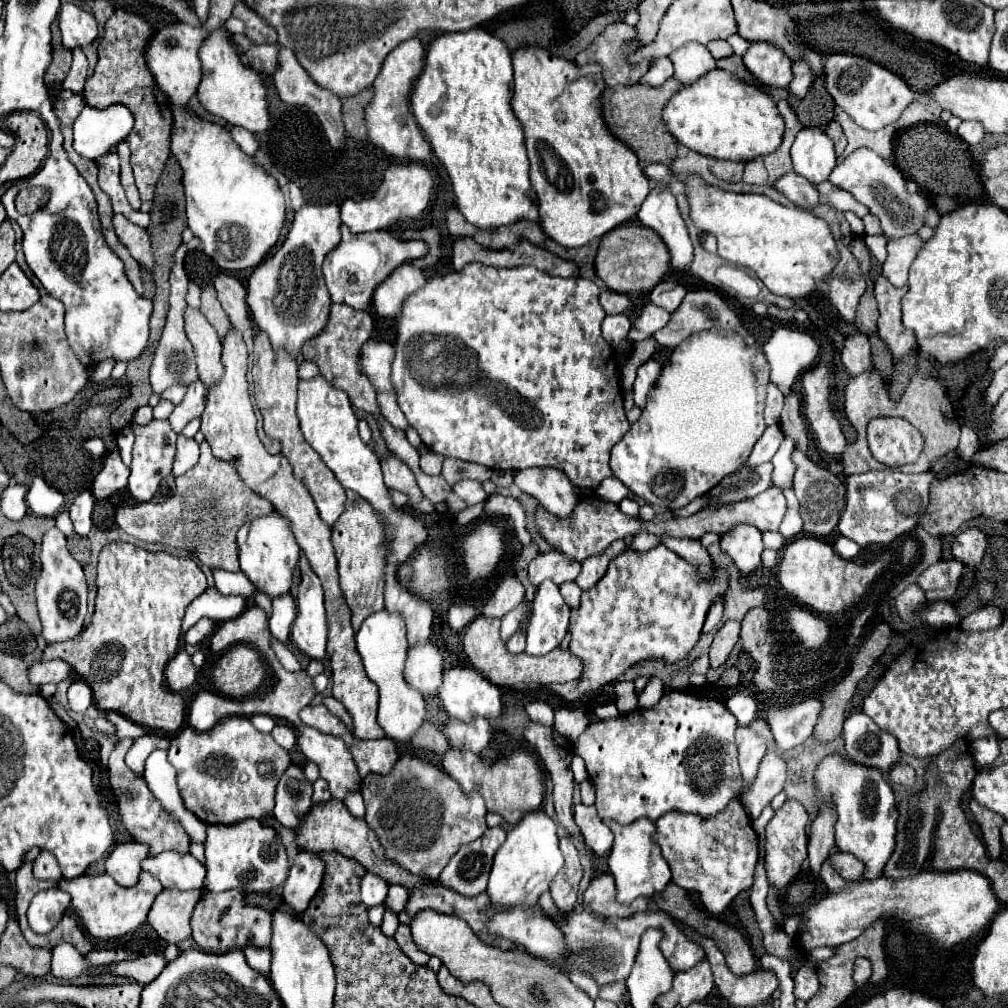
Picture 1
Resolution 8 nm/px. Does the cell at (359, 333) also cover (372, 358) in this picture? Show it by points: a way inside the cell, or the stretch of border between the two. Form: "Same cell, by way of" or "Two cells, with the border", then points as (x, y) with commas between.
Two cells, with the border (373, 338), (361, 350), (362, 362), (360, 367), (369, 377), (377, 391), (377, 400), (384, 419)

